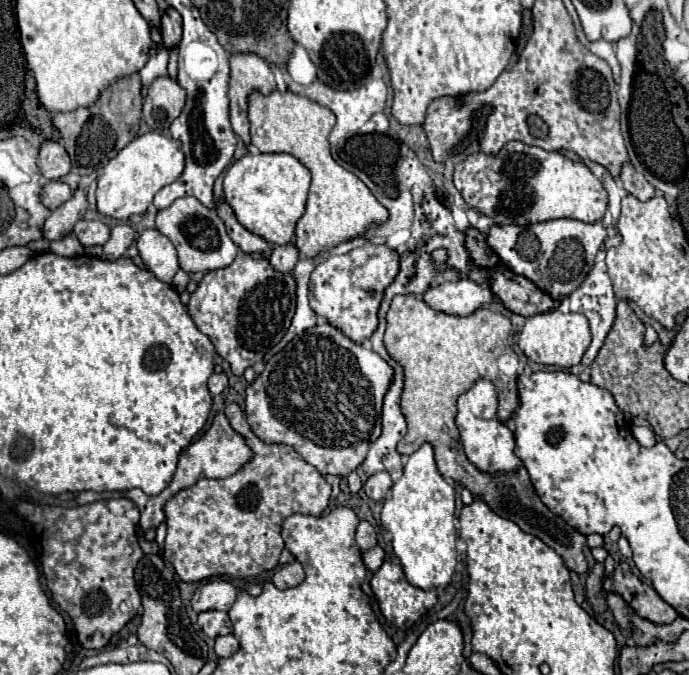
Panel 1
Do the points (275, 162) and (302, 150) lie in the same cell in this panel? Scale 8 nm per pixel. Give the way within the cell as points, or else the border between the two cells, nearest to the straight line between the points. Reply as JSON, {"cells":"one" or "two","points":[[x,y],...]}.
{"cells":"two","points":[[260,153],[287,153],[293,155],[304,167],[310,170],[311,187],[309,188],[304,215],[298,219],[295,228],[295,236]]}

